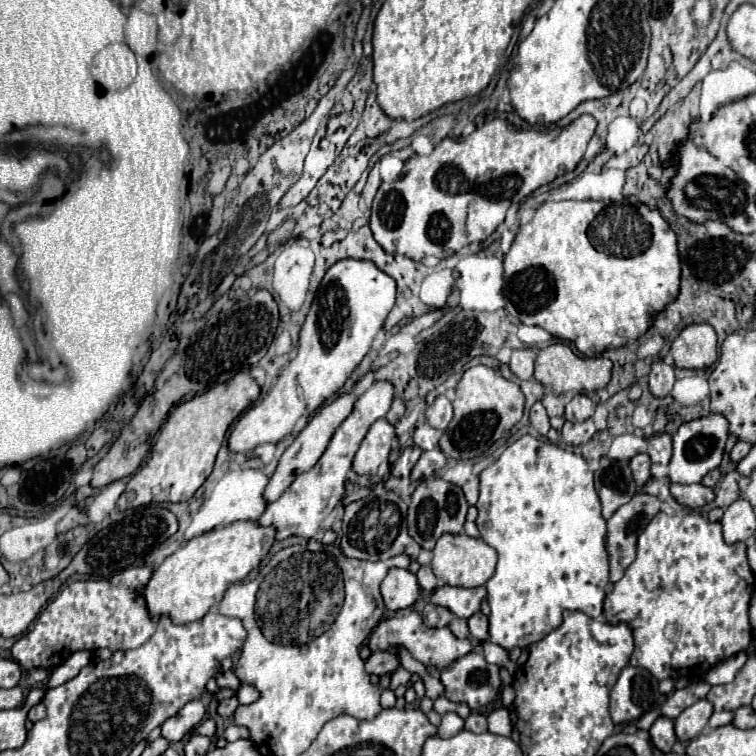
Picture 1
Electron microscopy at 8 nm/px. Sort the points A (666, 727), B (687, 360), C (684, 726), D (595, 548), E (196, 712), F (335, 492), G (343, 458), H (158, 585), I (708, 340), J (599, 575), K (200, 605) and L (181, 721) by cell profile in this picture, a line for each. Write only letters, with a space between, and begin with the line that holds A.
A
B I
C
D J
E L
F G
H K

